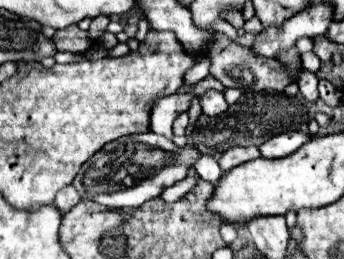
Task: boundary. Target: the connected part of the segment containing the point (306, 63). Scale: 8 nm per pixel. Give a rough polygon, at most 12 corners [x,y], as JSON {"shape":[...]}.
{"shape":[[313,51],[302,54],[302,66],[312,73],[321,67]]}

